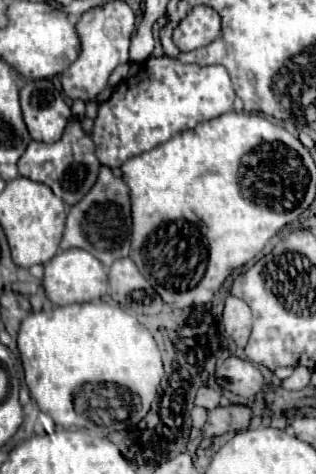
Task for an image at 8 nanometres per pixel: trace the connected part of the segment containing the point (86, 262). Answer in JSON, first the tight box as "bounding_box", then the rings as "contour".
{"bounding_box":[43,249,107,305],"contour":[[[69,249],[57,253],[51,261],[45,263],[45,279],[43,287],[47,297],[55,305],[71,305],[83,301],[95,301],[107,293],[107,269],[101,265],[97,257],[87,253],[85,249]]]}

